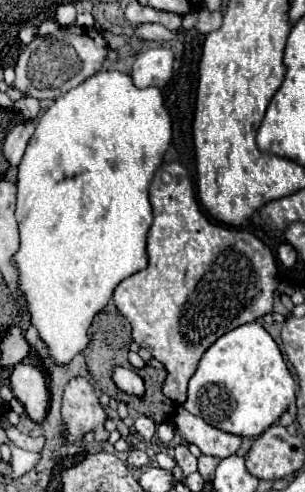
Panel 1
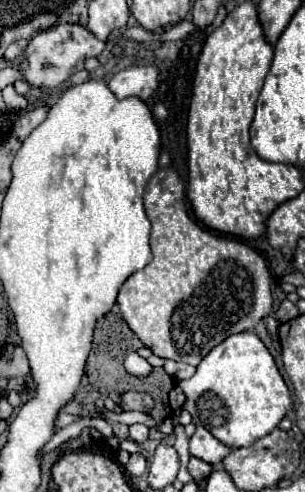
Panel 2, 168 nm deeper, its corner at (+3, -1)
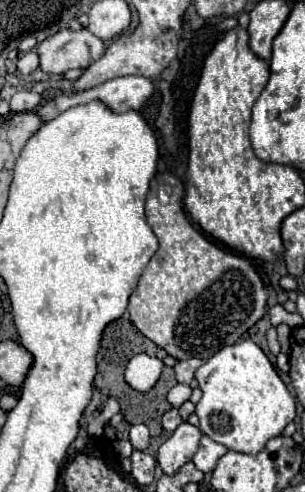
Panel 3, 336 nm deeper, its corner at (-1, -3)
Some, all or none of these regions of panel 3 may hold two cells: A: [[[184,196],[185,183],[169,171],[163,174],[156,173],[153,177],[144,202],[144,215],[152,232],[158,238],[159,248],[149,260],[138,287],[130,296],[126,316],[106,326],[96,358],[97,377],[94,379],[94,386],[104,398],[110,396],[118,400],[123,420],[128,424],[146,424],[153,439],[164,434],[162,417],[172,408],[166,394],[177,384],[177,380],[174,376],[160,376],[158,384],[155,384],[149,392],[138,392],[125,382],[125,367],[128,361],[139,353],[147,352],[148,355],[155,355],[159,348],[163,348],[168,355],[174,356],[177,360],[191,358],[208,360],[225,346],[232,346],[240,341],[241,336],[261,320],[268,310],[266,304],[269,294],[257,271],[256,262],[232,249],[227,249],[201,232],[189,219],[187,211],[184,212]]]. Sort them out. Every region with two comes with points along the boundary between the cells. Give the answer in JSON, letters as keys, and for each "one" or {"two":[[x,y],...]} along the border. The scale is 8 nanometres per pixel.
{"A":{"two":[[126,316],[142,332],[159,347]]}}

